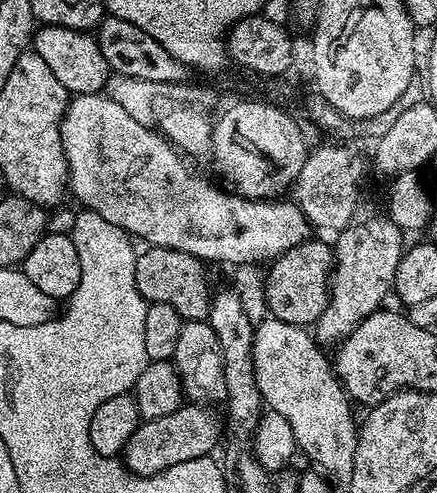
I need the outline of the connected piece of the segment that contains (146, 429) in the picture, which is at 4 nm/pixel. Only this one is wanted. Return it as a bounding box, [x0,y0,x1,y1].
[125,402,223,476]

